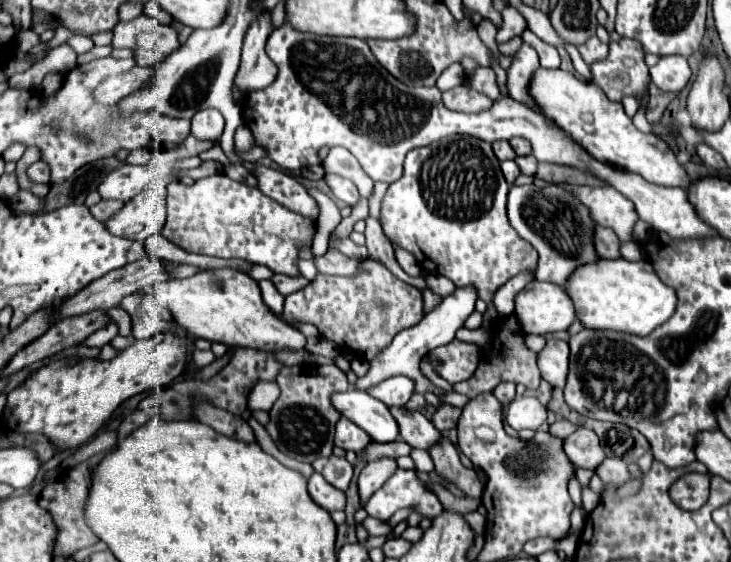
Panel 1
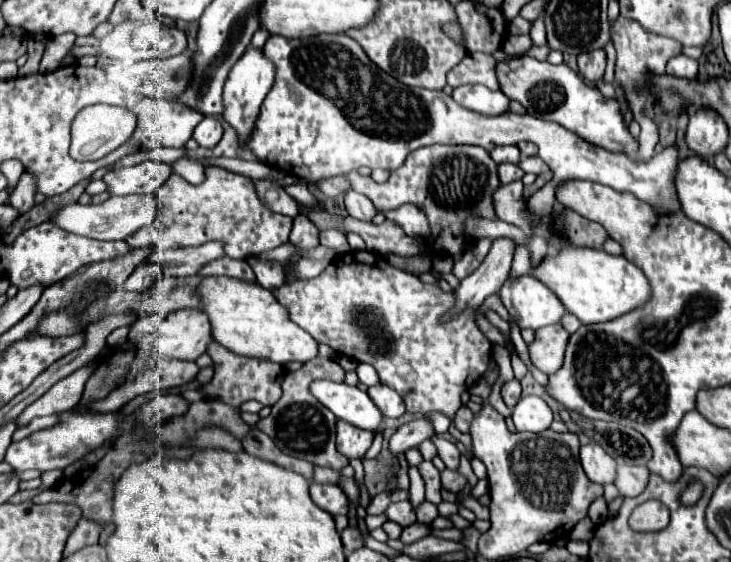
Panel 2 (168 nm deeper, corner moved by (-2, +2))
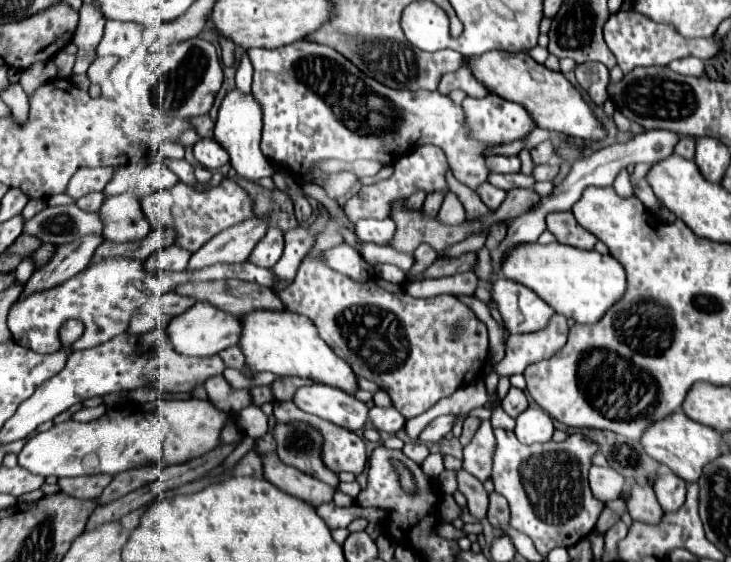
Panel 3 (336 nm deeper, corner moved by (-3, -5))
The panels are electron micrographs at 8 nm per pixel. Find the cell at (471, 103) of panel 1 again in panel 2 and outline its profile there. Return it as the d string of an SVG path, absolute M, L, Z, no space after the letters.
M458 86L452 92L452 98L474 112L480 114L488 114L488 116L496 116L496 114L504 114L508 110L508 102L510 98L504 96L500 90L490 90L486 86Z

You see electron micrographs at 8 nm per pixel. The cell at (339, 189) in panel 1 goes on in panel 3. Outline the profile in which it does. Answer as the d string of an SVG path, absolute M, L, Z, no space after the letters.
M391 217L387 219L365 219L365 221L359 221L355 225L355 235L365 241L365 243L375 243L375 245L391 245L393 241L393 235L395 235L395 221Z

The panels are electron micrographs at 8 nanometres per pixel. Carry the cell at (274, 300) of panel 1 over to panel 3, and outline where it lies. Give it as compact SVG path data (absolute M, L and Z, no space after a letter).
M269 227L269 233L255 245L249 261L259 267L273 267L283 255L283 231L279 227Z

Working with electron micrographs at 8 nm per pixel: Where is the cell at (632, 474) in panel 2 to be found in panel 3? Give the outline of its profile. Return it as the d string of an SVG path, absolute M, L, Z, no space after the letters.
M637 483L631 489L631 493L627 495L627 507L629 507L629 515L641 523L657 525L663 517L663 509L655 497L655 491L647 485Z

